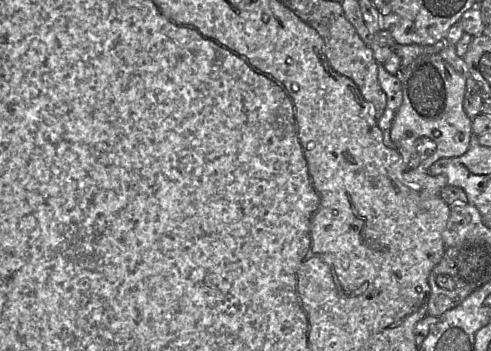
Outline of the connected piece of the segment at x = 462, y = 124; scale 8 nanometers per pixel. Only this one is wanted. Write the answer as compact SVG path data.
M423 54L401 69L403 102L398 109L390 137L401 156L401 180L424 195L439 195L447 184L445 175L430 175L428 169L441 158L463 155L470 146L472 120L464 110L466 76L437 54Z

